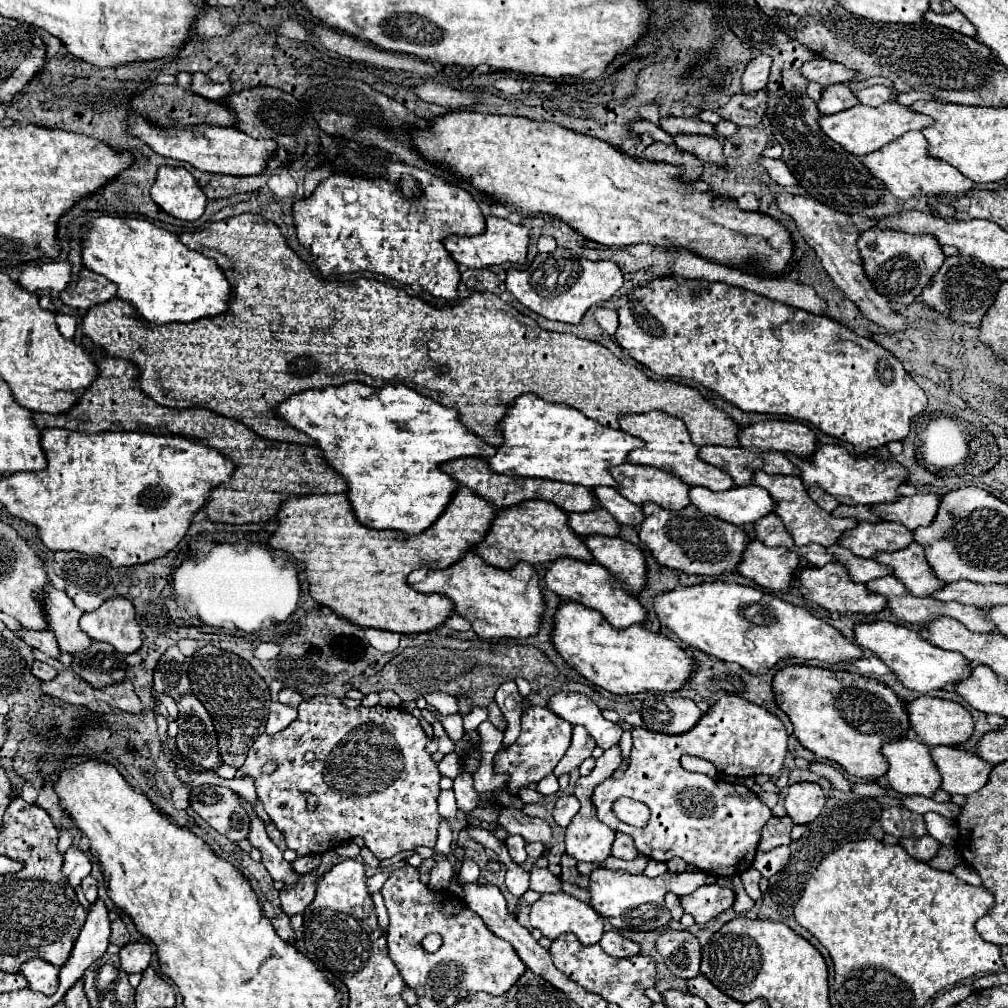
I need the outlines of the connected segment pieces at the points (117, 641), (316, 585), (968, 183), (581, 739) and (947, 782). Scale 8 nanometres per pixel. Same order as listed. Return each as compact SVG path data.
M113 597L99 609L83 613L79 625L91 639L113 645L121 655L131 655L141 647L141 627L135 619L135 607L125 597Z
M459 487L453 495L451 503L447 505L445 513L425 531L419 535L407 535L401 531L377 531L361 525L347 501L345 493L337 495L293 495L285 499L277 511L277 523L281 533L273 533L269 537L269 547L285 551L293 555L297 561L305 565L305 575L309 581L309 595L339 617L359 625L359 627L373 627L385 629L395 633L425 633L441 625L453 611L453 601L443 595L431 593L417 593L407 585L407 575L421 567L449 567L463 557L465 551L479 543L485 537L491 521L495 517L495 507L473 493L469 487Z
M911 131L911 133L903 135L901 139L895 139L893 143L887 143L885 147L865 155L863 163L899 199L921 197L927 193L961 195L969 189L973 189L973 181L969 177L961 175L961 171L957 171L953 165L939 161L939 159L933 159L929 155L927 143L925 143L925 137L921 135L921 131Z
M575 725L573 727L573 739L571 745L565 753L565 757L559 761L559 765L555 767L555 777L561 777L563 773L571 773L573 769L577 769L587 757L591 757L591 751L595 749L595 739L587 733L585 727Z
M931 747L931 757L941 775L941 789L949 795L971 795L979 791L987 783L993 767L993 763L957 747Z

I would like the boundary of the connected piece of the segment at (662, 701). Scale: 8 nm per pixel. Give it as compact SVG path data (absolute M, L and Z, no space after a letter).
M647 693L641 707L643 725L659 733L685 733L701 717L695 701L667 693Z

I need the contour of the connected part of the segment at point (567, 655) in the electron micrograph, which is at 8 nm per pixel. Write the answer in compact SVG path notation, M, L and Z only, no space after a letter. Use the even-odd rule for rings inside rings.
M565 601L553 617L551 641L563 661L587 681L613 695L633 695L641 691L677 691L693 673L693 657L675 641L651 633L641 625L617 629L607 619L581 603Z

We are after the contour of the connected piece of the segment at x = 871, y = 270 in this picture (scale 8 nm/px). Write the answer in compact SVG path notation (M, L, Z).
M869 229L859 235L857 249L861 251L861 263L865 267L867 279L871 279L873 287L877 287L877 291L881 291L881 295L885 295L893 303L913 303L929 283L933 273L937 273L937 269L945 261L941 245L933 235Z

